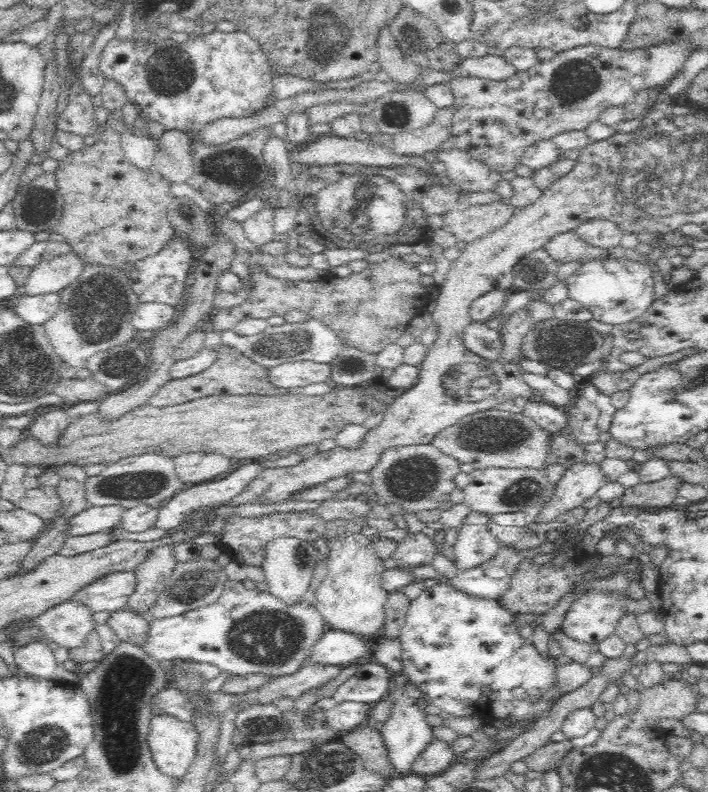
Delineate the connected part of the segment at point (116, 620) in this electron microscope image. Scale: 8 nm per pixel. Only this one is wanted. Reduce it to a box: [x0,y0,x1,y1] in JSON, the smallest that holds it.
[105,607,148,645]

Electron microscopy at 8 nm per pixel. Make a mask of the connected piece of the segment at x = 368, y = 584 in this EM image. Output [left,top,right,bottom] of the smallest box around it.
[315,533,388,642]

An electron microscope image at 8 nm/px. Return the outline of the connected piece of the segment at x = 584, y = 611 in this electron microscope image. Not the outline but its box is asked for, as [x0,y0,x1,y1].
[560,590,651,644]

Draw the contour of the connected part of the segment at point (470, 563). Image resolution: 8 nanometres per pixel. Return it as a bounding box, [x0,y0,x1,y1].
[454,524,502,570]

